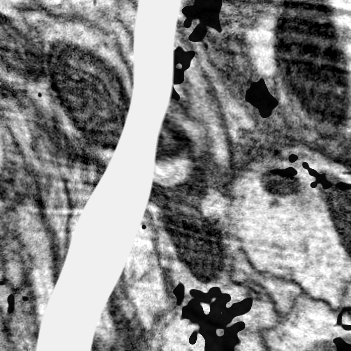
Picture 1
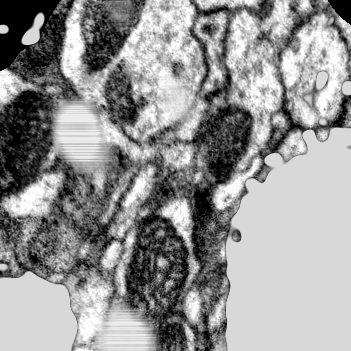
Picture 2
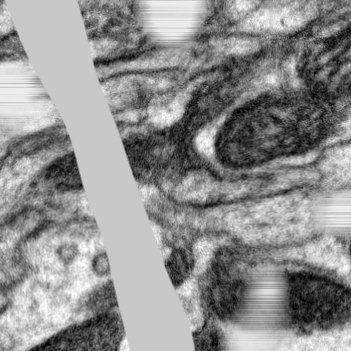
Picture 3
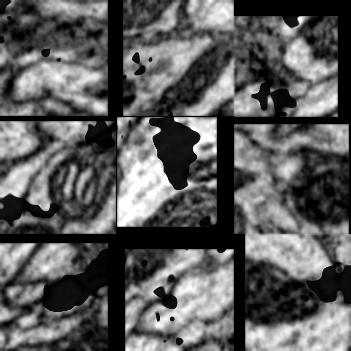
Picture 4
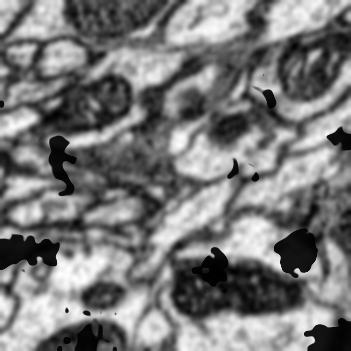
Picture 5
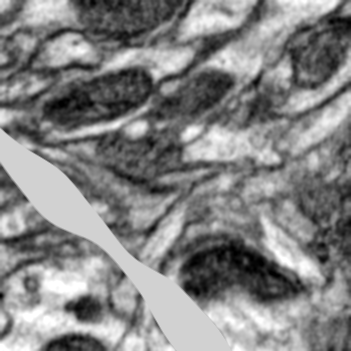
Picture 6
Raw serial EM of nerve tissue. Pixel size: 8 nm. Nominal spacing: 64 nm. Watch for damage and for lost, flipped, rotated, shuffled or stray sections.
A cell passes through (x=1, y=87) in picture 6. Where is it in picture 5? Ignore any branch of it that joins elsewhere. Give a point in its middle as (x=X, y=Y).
(x=20, y=92)

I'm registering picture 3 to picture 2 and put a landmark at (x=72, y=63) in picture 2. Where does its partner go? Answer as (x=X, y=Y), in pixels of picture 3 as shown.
(x=195, y=317)

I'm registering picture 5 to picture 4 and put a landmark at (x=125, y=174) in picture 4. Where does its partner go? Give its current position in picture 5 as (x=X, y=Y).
(x=28, y=298)

